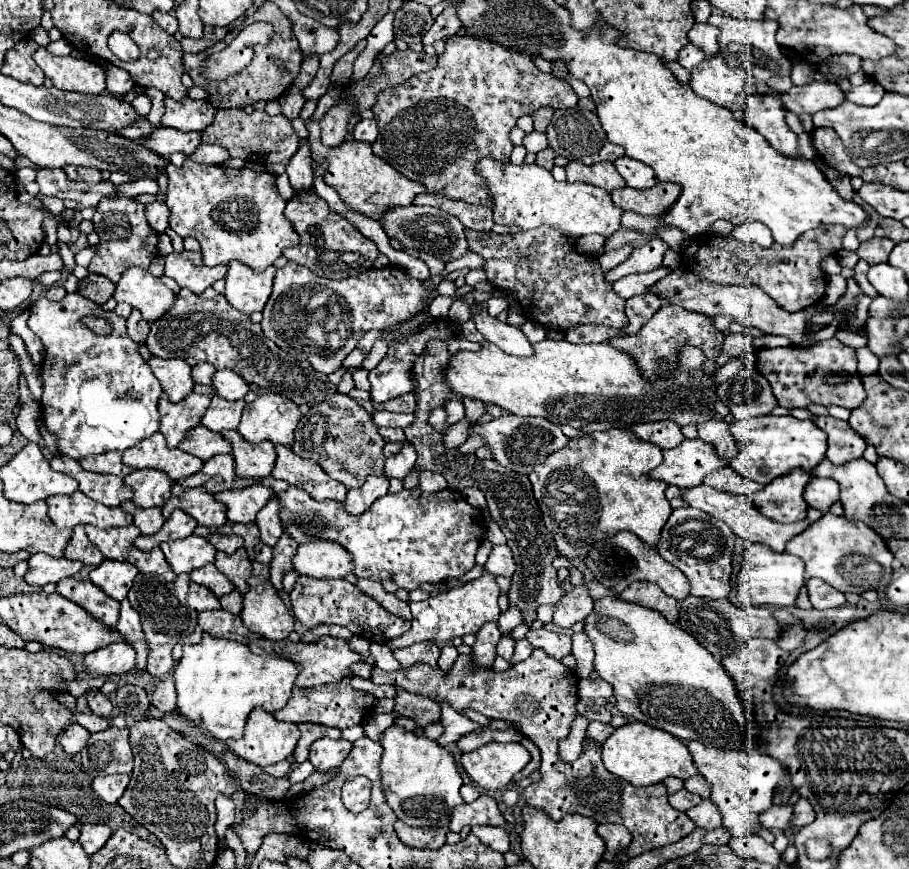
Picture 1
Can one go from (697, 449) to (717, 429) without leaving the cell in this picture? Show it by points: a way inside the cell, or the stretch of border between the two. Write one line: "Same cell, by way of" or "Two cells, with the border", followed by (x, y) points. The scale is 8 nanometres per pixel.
Two cells, with the border (698, 437), (701, 440), (708, 442), (709, 444), (713, 444), (713, 446), (716, 448), (716, 451), (718, 452), (718, 455), (722, 459), (728, 461)

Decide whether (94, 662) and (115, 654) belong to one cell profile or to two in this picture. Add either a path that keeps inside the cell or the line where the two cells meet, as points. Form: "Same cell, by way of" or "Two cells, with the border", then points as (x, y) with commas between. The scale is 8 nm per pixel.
Same cell, by way of (115, 657)

